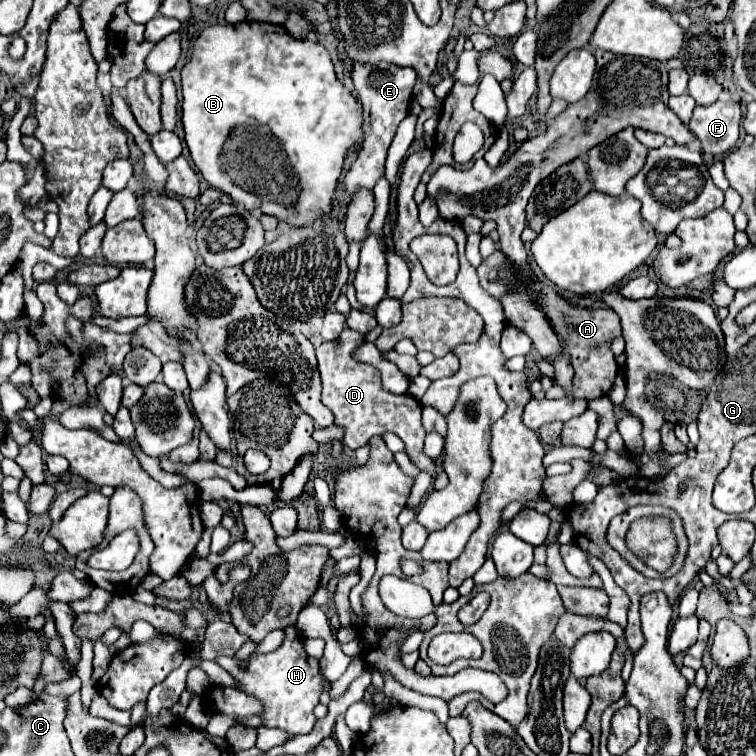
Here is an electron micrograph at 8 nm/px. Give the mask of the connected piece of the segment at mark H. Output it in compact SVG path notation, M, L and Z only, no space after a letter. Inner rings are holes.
M288 625L284 629L284 643L276 651L252 657L246 669L240 669L238 659L234 657L218 657L216 663L222 665L236 679L238 691L244 691L256 697L260 703L264 703L264 713L260 713L264 727L282 729L292 737L312 731L316 723L316 717L312 711L318 705L320 693L328 691L330 685L324 683L326 679L320 673L318 661L310 659L304 653L302 637L294 625Z

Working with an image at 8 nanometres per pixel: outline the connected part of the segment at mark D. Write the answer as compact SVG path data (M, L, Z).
M344 329L342 335L334 341L322 343L316 349L318 357L318 369L322 375L322 401L324 405L334 413L334 425L344 429L344 445L350 449L358 449L366 445L370 438L382 435L382 433L394 433L406 443L408 457L412 463L416 463L422 471L436 473L436 463L422 455L424 445L424 427L420 421L422 405L412 395L392 395L382 389L380 385L380 371L368 363L360 363L352 357L352 353L364 343L364 335Z

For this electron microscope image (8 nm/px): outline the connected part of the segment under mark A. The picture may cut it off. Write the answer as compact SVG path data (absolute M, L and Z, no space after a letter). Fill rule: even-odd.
M542 283L542 305L556 333L564 341L566 351L572 357L572 367L574 367L572 395L578 399L588 399L588 401L608 395L618 373L618 363L616 363L614 353L608 347L608 341L620 335L620 317L610 309L574 307L572 303L568 303L552 287L546 287L544 283Z

